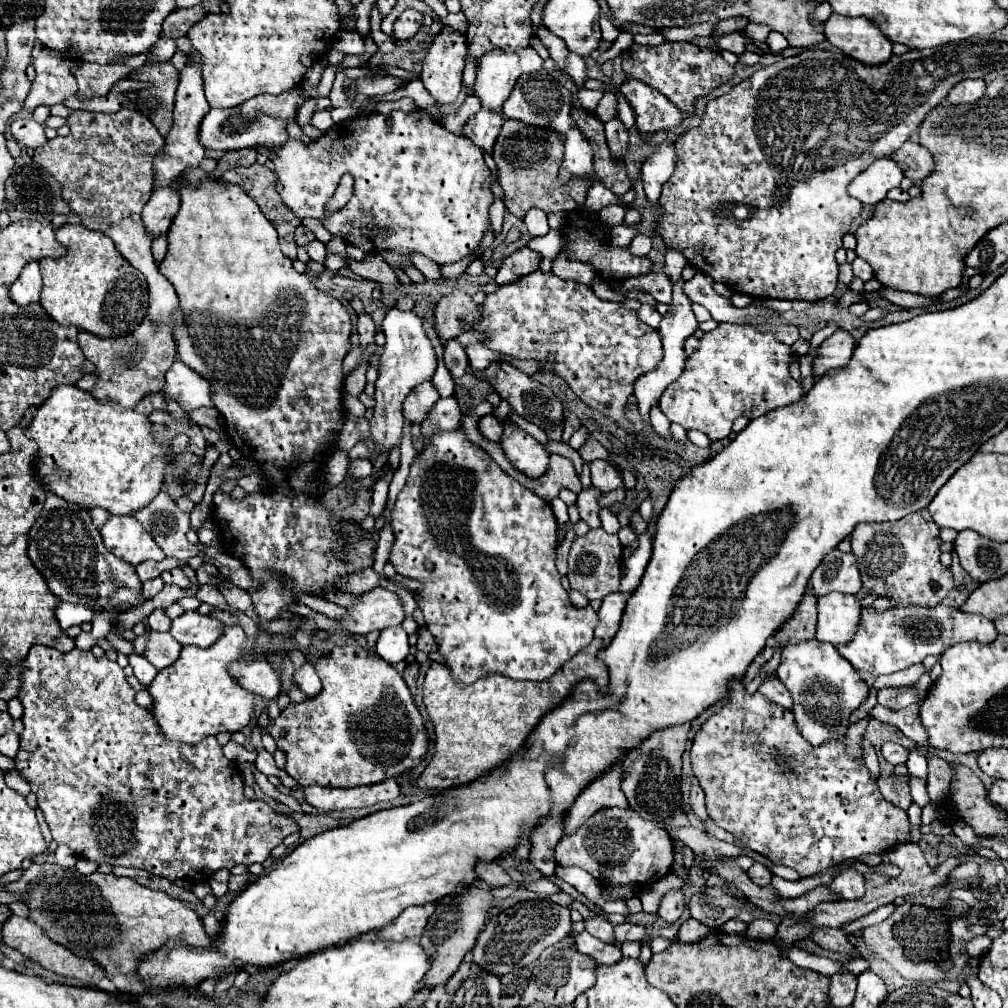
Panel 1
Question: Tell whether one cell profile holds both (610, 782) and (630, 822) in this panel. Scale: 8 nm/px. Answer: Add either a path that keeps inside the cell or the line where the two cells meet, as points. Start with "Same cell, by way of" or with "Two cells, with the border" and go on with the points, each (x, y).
Two cells, with the border (561, 840), (573, 835), (575, 830), (582, 827), (599, 810), (611, 809), (612, 807), (629, 808)

